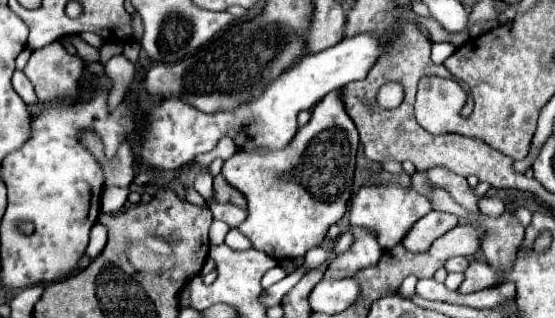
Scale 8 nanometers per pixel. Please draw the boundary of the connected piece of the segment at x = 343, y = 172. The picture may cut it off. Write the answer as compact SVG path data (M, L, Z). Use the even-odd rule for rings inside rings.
M342 91L328 93L314 109L312 119L298 129L296 137L282 147L280 151L254 149L254 151L236 151L222 167L222 175L226 181L244 193L248 199L248 219L238 227L258 251L274 257L276 261L282 259L300 259L306 255L308 249L318 247L328 231L330 225L340 221L348 209L350 191L352 191L352 177L354 177L354 163L358 153L358 131L352 119L346 113Z

